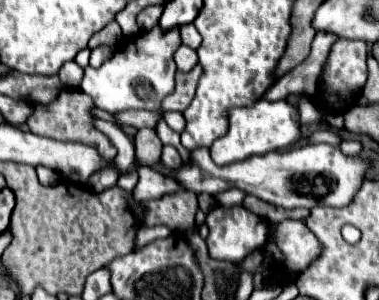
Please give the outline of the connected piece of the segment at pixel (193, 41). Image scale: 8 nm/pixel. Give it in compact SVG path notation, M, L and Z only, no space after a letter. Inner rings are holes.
M192 23L186 25L186 27L180 27L180 33L182 33L182 43L184 43L184 45L188 45L188 47L192 47L192 49L198 49L198 47L200 47L202 37L200 37L200 33L196 31L196 27L194 27Z

